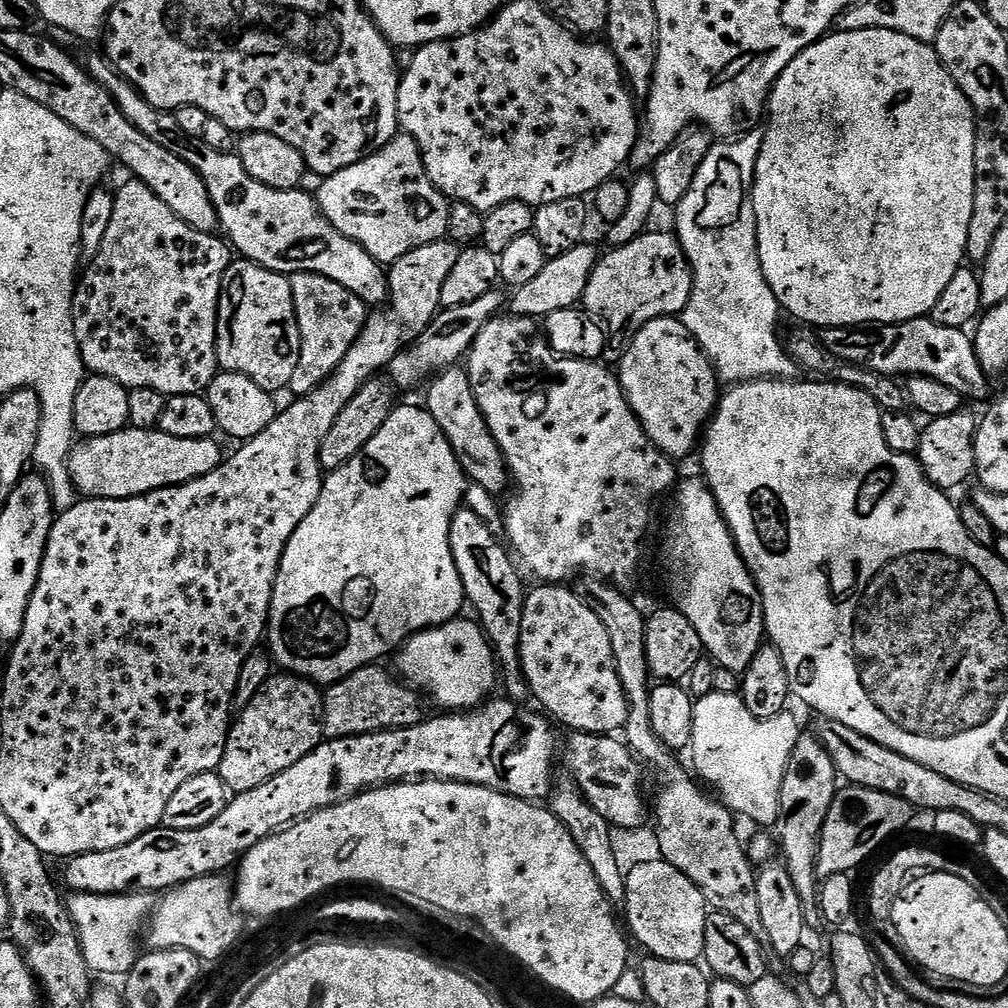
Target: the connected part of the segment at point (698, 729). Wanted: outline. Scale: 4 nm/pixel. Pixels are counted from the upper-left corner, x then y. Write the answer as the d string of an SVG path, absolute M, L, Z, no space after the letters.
M711 692L694 703L690 753L695 775L705 785L716 787L715 795L729 812L760 824L756 826L775 825L780 809L782 774L786 772L790 750L801 734L802 728L791 710L774 714L774 718L754 718L739 694Z

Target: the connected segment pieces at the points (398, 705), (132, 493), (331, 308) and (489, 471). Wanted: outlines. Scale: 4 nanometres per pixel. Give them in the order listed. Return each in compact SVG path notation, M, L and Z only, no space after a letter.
M384 666L359 668L354 670L354 674L323 689L324 734L327 739L337 740L391 728L405 728L425 719L425 701L421 693L407 683L401 682L391 671L388 673L386 669L380 667Z
M129 426L114 434L81 439L69 456L68 470L79 495L87 499L125 500L202 478L224 459L226 452L220 449L216 438L174 438L174 434L156 428Z
M293 272L290 276L290 290L294 294L294 310L298 318L300 335L300 357L294 366L294 378L290 378L288 388L293 397L305 396L314 391L326 378L332 376L346 356L346 350L354 344L354 338L370 315L369 305L362 302L350 290L330 282L313 272Z
M453 366L451 368L445 368L444 371L436 373L435 376L427 381L426 389L427 388L428 393L425 394L424 400L422 400L423 407L427 408L428 413L434 418L434 422L438 422L438 426L442 430L446 442L450 442L450 446L462 466L465 477L467 477L471 483L482 486L482 490L493 494L500 494L500 491L502 491L504 487L507 489L510 484L508 466L504 462L504 455L498 446L498 442L490 434L488 423L482 414L482 410L474 398L474 390L470 386L467 367Z

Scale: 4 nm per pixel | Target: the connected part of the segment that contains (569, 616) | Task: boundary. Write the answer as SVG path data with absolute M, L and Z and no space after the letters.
M536 586L524 597L522 630L520 631L520 665L528 683L528 691L541 704L539 707L553 721L565 724L572 732L589 734L616 734L628 720L628 699L624 697L622 682L614 666L614 650L610 650L610 634L568 586Z

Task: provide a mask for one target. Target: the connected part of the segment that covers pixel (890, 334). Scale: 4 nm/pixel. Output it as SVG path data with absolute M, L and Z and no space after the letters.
M928 316L897 324L858 324L855 328L826 328L819 333L818 339L830 354L844 363L857 364L860 368L883 376L929 376L934 378L934 382L942 382L942 386L950 386L950 390L957 392L965 401L987 401L993 395L992 388L988 385L989 373L978 362L973 337L963 328L938 326L938 322Z

